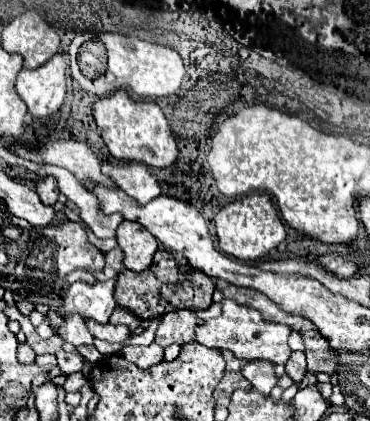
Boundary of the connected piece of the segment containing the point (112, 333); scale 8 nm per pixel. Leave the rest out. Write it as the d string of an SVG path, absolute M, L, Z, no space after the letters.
M88 318L86 326L90 328L90 334L94 338L100 338L100 340L106 340L106 342L124 342L130 336L130 330L126 326L122 326L122 324L110 324L110 322L98 324L98 322Z

